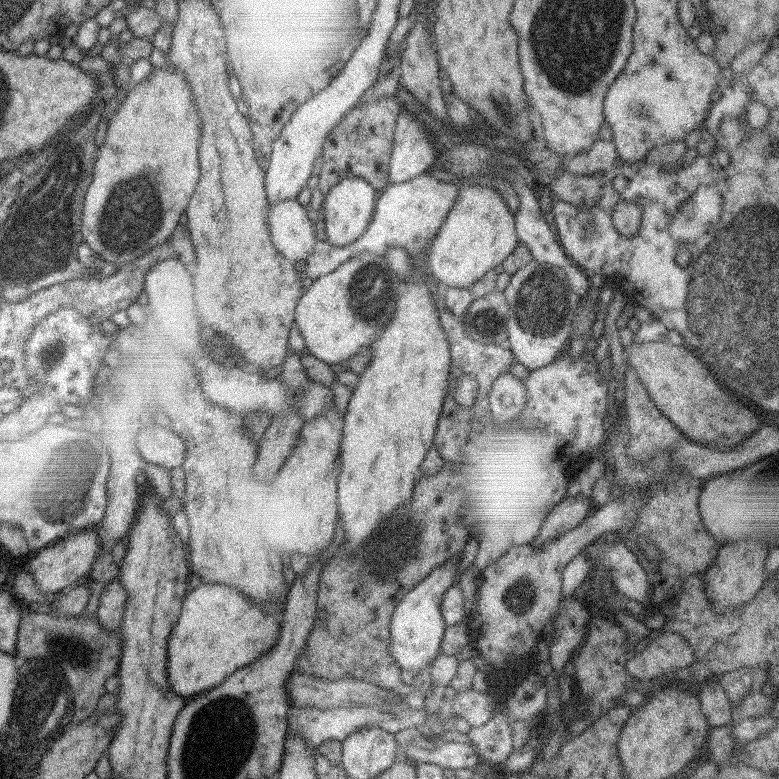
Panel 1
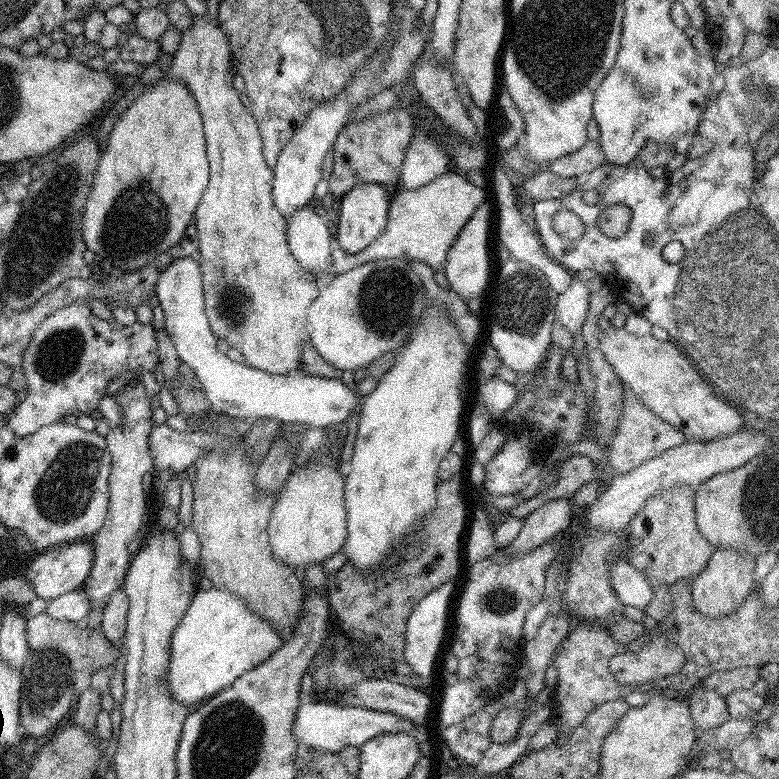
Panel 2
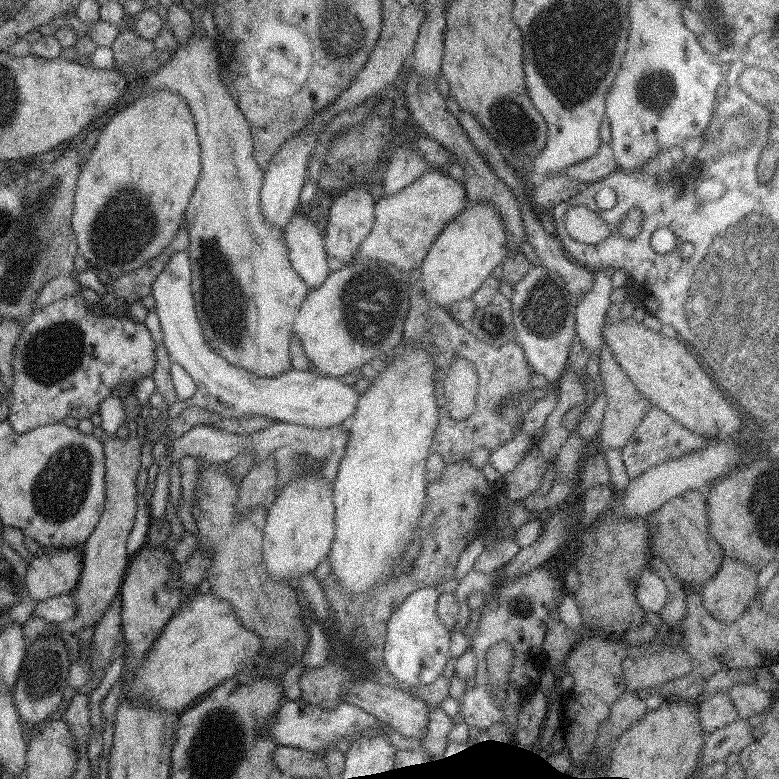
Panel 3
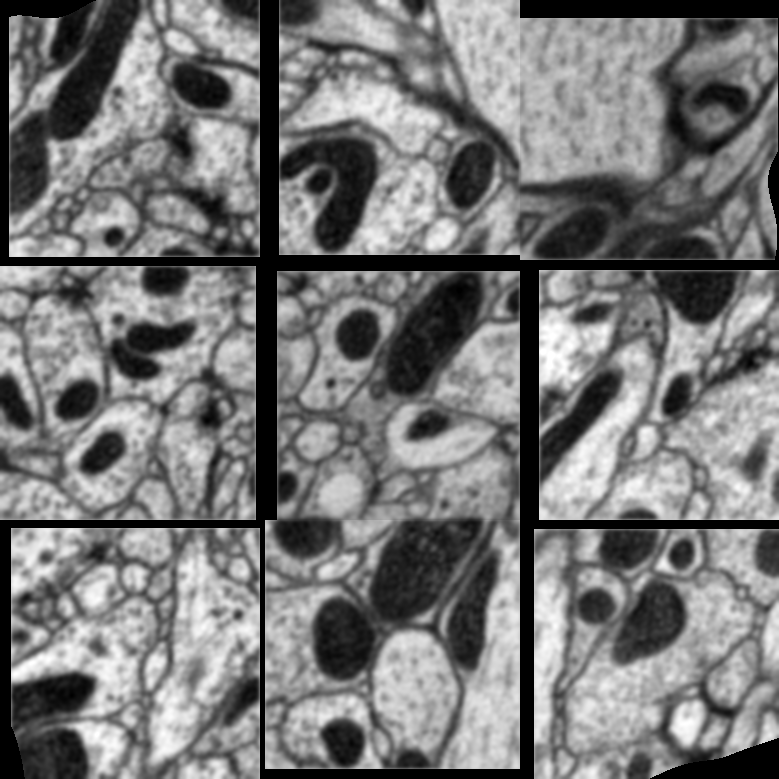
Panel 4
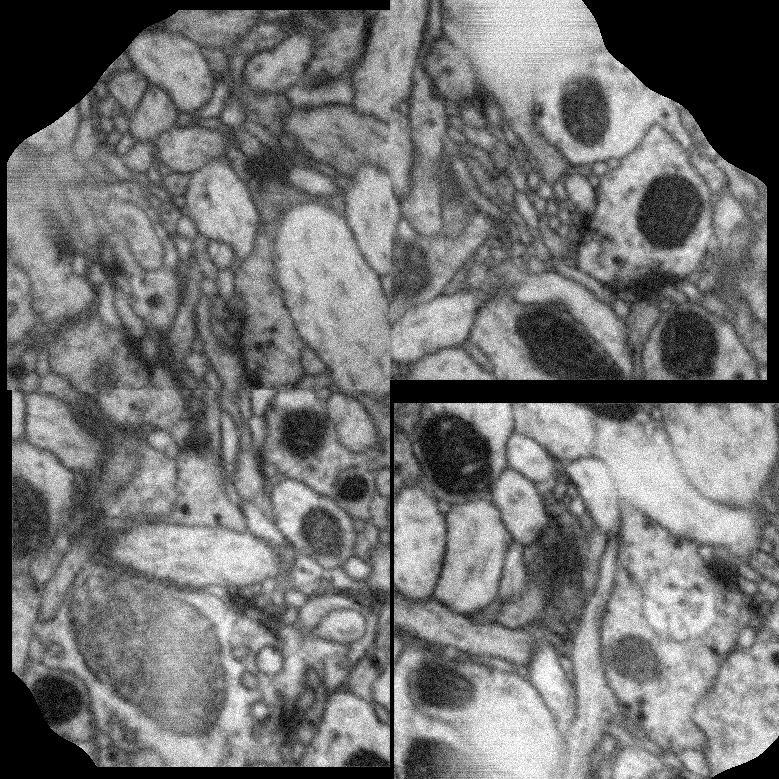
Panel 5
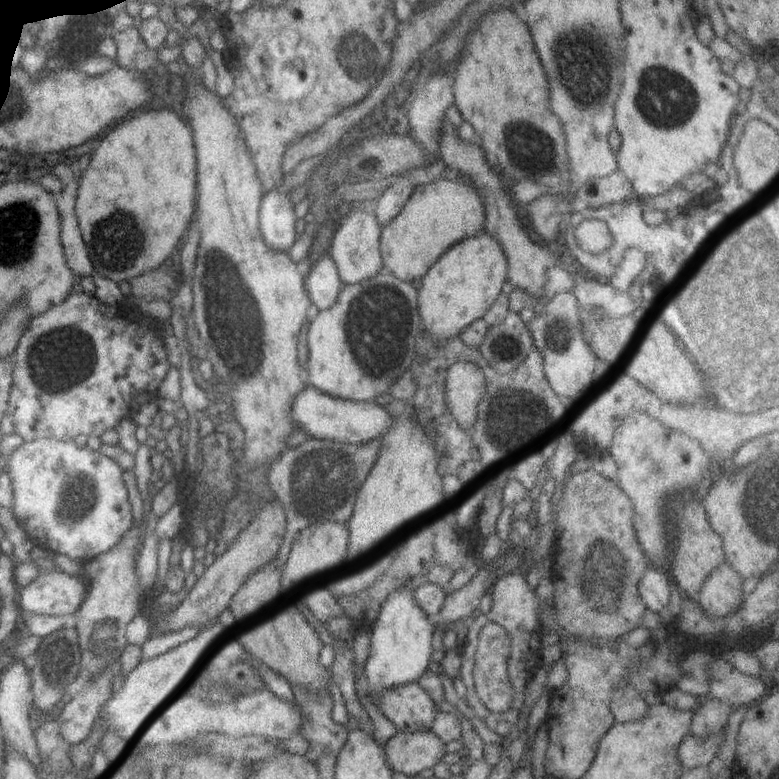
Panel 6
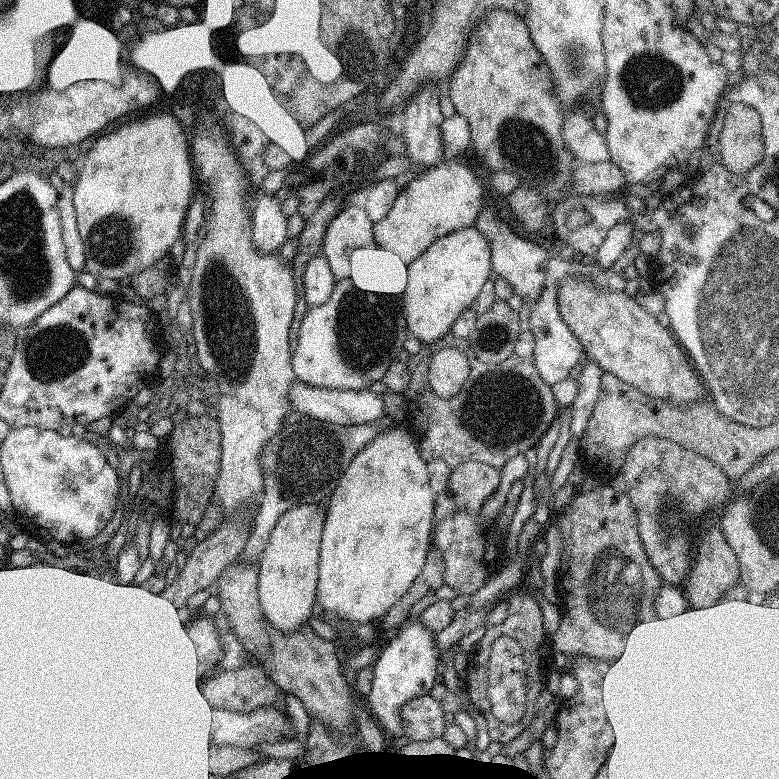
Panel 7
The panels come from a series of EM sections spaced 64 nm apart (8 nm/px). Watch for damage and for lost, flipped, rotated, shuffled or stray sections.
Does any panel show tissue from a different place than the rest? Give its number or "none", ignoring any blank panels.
4

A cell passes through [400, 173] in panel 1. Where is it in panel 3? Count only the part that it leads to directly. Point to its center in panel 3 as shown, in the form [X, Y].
[406, 166]

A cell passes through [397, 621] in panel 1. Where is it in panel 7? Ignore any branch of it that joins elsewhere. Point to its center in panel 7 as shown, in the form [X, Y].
[407, 668]

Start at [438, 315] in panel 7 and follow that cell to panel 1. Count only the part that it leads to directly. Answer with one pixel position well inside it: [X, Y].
[480, 233]

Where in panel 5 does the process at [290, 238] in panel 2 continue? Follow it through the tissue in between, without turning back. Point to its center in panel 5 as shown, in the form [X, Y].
[525, 455]

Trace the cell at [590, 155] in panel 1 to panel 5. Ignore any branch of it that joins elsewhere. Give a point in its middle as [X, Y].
[363, 674]

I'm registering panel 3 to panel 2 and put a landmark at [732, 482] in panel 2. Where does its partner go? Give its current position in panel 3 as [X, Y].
[739, 483]

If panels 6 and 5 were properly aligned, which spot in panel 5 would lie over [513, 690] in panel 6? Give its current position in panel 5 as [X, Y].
[105, 227]

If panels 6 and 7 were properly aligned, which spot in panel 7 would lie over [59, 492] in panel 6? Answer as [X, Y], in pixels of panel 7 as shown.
[47, 478]

